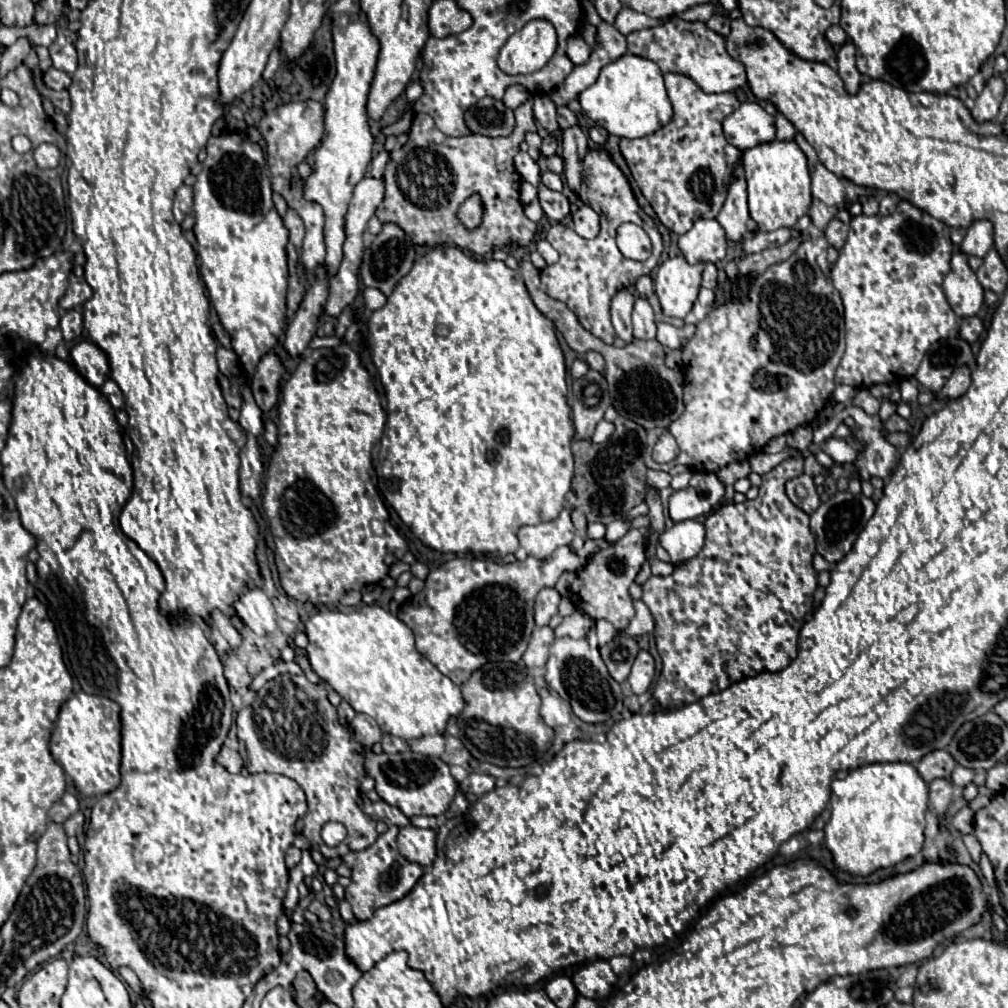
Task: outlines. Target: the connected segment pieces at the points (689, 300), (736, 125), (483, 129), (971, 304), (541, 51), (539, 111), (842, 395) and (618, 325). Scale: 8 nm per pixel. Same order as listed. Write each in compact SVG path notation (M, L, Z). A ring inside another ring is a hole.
M682 255L666 259L656 273L654 293L660 301L662 313L684 319L698 297L704 265L690 265Z
M742 103L740 109L736 109L730 117L726 117L722 125L726 139L740 151L776 139L774 115L764 111L758 103Z
M484 97L466 111L466 125L478 135L506 137L514 129L514 113L502 101Z
M962 251L952 255L952 269L942 285L946 299L958 317L976 315L984 303L984 289L976 273L968 267L968 257Z
M530 21L516 31L500 49L498 67L506 75L534 73L542 69L556 51L556 31L548 21Z
M537 95L533 106L536 121L548 131L554 133L558 131L557 107L548 96Z
M850 386L850 387L836 387L835 391L833 392L833 399L836 402L846 403L851 401L856 393L858 392L858 389Z
M622 287L616 291L610 303L610 315L612 315L612 325L616 329L616 335L624 339L626 343L632 341L632 323L630 323L630 313L634 305L634 295L630 289Z

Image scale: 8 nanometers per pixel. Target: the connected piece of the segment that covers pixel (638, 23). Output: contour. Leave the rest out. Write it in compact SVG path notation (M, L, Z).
M622 9L618 13L618 19L614 21L614 27L622 33L622 35L628 35L630 31L638 31L638 29L646 29L646 27L654 27L654 25L660 25L664 23L664 19L650 19L642 13L636 13L636 11L630 11L630 9Z

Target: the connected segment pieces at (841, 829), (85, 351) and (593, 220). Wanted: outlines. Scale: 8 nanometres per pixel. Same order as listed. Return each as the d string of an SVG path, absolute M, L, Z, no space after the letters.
M870 763L852 769L846 779L832 781L830 805L832 815L824 827L824 843L834 853L834 861L842 871L866 877L922 849L928 783L912 763Z
M82 341L72 347L70 361L80 371L80 375L94 387L102 387L102 383L110 377L110 365L106 353L92 341Z
M582 205L574 215L572 215L572 223L574 223L574 231L586 239L592 239L598 235L600 231L600 217L598 213L588 207L588 205Z

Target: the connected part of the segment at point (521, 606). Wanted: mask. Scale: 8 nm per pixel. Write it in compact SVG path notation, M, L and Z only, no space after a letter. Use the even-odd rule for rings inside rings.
M560 547L548 559L528 557L510 565L498 565L488 559L456 557L430 571L424 581L424 589L418 595L412 595L410 601L398 609L396 617L412 629L416 637L416 649L426 659L430 659L448 679L452 679L456 685L462 685L478 667L488 661L518 663L534 629L534 599L538 591L544 587L554 587L564 571L574 571L582 565L584 559L574 555L570 547Z

